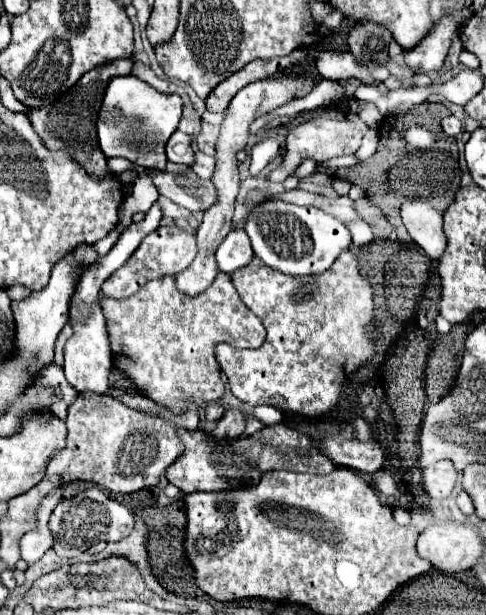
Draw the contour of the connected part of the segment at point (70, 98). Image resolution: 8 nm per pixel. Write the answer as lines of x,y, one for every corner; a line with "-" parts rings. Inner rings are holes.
116,59
110,63
102,63
98,67
94,67
92,71
88,71
86,75
82,75
82,79
70,87
70,91
66,91
62,97
58,97
54,103
50,103
44,109
32,109
28,113
28,119
34,127
34,131
40,135
42,143
46,145
46,149
50,151
58,151
58,149
66,149
70,153
70,157
86,167
86,173
94,179
104,179
106,175
112,175
112,171
108,169
108,161
106,155
102,153
100,145
98,145
98,135
96,135
96,119
98,119
98,111
102,105
102,93
108,85
108,81
116,75
130,75
134,65
134,59

